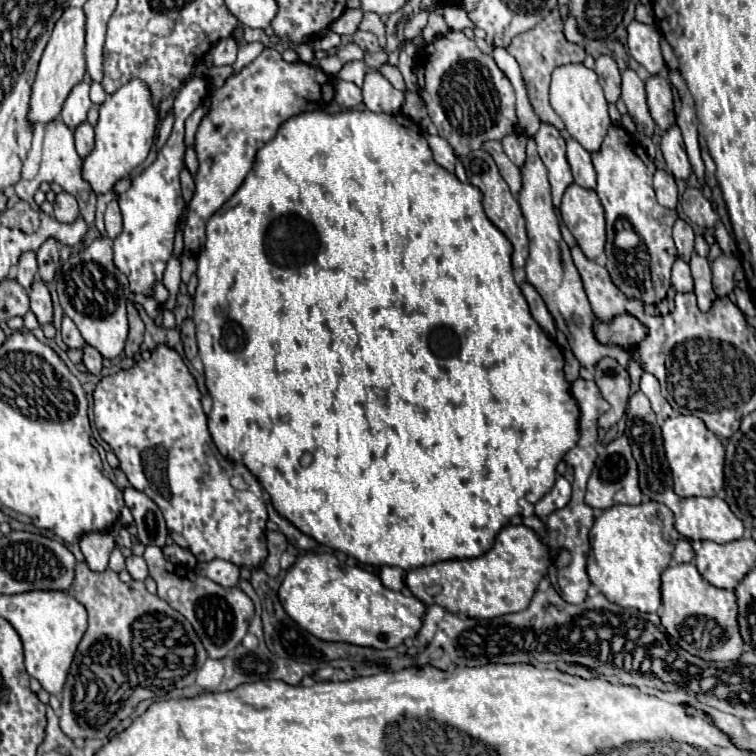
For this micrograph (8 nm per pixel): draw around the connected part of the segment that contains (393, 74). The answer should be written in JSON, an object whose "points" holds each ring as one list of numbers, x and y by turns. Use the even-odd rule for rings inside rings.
{"points":[[384,63,378,67,378,71,382,71,382,75,396,87,396,89,404,89,404,79,402,79,402,73,398,71,398,67,394,67,392,63]]}

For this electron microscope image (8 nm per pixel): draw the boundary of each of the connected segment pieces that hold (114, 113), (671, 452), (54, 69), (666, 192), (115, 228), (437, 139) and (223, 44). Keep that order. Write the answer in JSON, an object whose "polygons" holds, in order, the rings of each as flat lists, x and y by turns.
{"polygons":[[[132,79,130,83,120,87,120,91,108,95,108,99,100,105,100,119,94,127,96,145,82,165,82,175,92,185,96,195,108,193,118,179,126,177,134,167,146,161,156,141,158,123,160,111,154,105,150,87,142,79]],[[694,415,670,417,662,425,666,459,678,497,714,497,724,487,724,447]],[[68,7,64,15,56,21,56,27,50,35,50,41,44,49,44,55,38,65,38,73,32,85,32,95,30,95,30,111,28,111,28,123,50,123,54,121,66,97,70,95,72,87,76,87,86,71,86,61,84,61,84,11]],[[656,171,654,173,654,191,660,205,674,209,678,205,678,187,674,177,668,171]],[[116,201,108,203,106,213,104,213,104,223,106,223,106,233,110,239,114,239,122,231,122,215]],[[428,135,428,145,430,145,432,153,434,153,434,161,436,161,438,165,442,165,446,171,454,173,456,155,454,155,450,143,448,143,444,137,440,137,440,135]],[[234,37,228,39,220,39,212,49,212,59,214,65,234,65,236,61,236,53,238,53,238,41]]]}

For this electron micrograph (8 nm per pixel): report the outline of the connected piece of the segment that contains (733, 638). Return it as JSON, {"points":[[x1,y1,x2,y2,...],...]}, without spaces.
{"points":[[670,563,662,571,662,627,670,635,674,643,678,643,688,653,706,659,706,661,736,661,742,655,742,639,736,627,736,595,734,591,716,589,710,583,706,583,694,563]]}

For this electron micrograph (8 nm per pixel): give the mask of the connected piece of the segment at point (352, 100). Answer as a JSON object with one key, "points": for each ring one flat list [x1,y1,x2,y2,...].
{"points":[[336,78,334,89,336,89,334,99,344,108,352,109,352,107,358,107,362,103,361,89,354,83]]}

